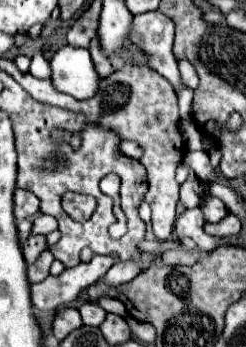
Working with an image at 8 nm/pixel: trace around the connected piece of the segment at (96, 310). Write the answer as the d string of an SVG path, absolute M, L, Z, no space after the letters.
M84 303L80 307L80 315L84 325L90 325L90 327L100 327L102 321L106 319L106 311L98 303Z

